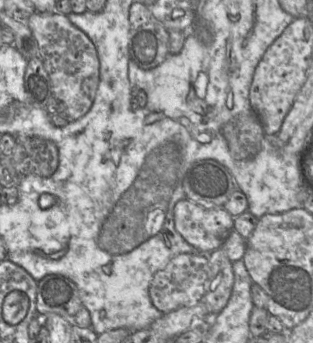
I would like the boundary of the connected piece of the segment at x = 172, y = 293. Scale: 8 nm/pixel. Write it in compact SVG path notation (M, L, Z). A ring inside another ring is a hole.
M202 253L179 254L154 274L149 287L151 302L163 314L181 307L194 306L201 301L207 291L209 278L208 256Z

